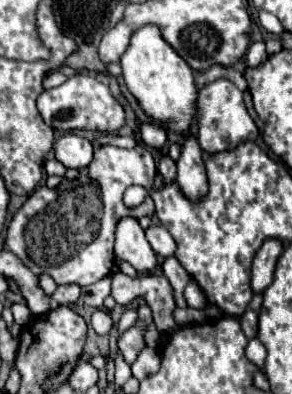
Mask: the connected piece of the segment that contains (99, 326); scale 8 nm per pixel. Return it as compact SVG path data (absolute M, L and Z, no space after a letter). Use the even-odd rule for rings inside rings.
M103 308L95 310L93 316L91 316L91 328L93 328L99 336L109 334L109 330L113 328L113 318L111 318L111 314L109 314L107 310L103 310Z

